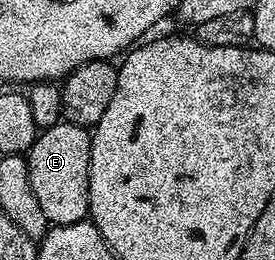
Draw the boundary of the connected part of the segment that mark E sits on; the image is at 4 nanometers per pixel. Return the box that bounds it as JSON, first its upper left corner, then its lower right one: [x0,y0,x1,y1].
[27,121,91,226]

